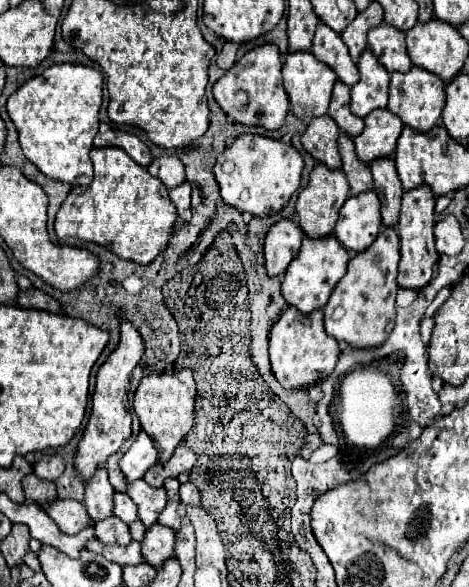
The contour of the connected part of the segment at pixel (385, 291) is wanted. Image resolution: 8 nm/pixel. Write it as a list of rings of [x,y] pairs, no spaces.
[[[384,226],[378,238],[366,250],[352,256],[352,260],[348,262],[348,272],[336,284],[328,304],[324,306],[324,328],[332,338],[346,340],[350,346],[356,346],[356,348],[374,348],[374,346],[380,346],[390,336],[396,324],[396,290],[398,290],[396,266],[398,266],[398,260],[400,260],[400,238],[396,230],[390,226]]]

